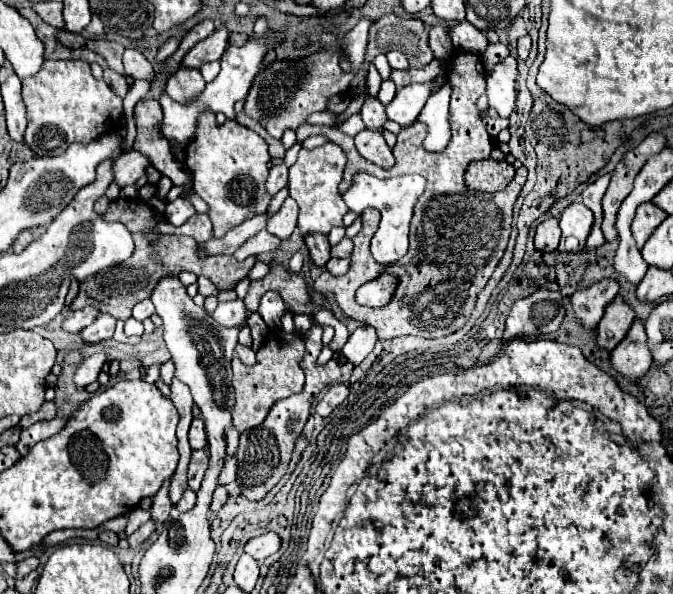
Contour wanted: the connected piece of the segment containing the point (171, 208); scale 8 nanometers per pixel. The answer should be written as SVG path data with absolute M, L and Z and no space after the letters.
M176 198L176 200L168 202L168 220L174 226L182 226L194 214L196 214L196 210L188 198Z

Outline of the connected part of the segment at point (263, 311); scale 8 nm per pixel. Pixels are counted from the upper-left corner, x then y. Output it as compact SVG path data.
M266 292L262 296L258 314L264 318L264 322L266 322L266 326L268 326L270 332L280 330L280 318L282 318L284 312L286 312L286 308L282 304L282 298L276 292Z

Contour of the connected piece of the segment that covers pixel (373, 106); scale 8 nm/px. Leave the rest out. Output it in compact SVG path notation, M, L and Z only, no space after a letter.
M366 92L366 100L362 104L360 114L362 114L362 120L364 120L366 128L382 130L382 124L386 122L386 114L384 114L384 106L378 102L378 98L374 98Z

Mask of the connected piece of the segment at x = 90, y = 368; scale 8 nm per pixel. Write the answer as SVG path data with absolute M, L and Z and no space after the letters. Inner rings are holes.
M96 352L92 356L88 356L74 372L72 380L78 388L86 388L90 382L94 382L102 370L102 364L108 360L108 356L104 352Z

